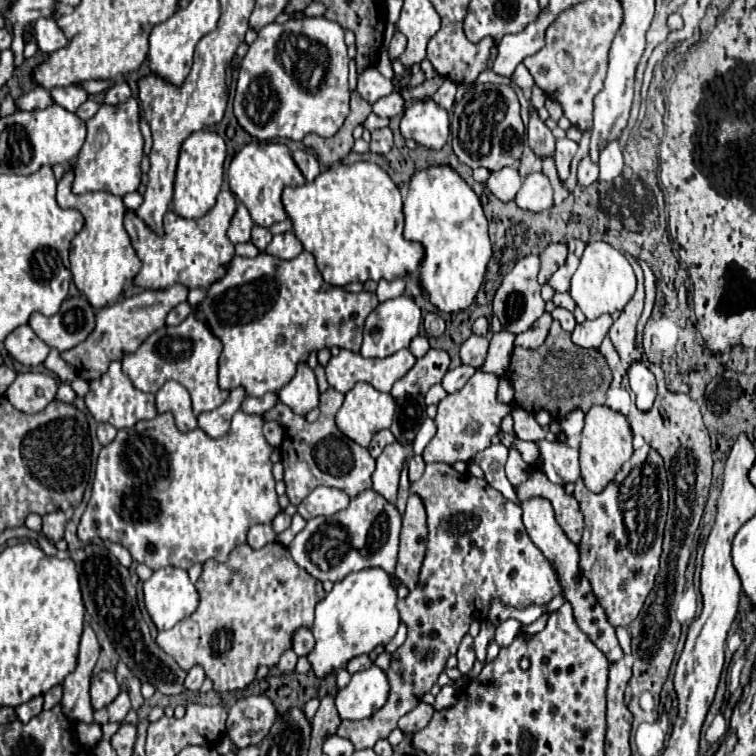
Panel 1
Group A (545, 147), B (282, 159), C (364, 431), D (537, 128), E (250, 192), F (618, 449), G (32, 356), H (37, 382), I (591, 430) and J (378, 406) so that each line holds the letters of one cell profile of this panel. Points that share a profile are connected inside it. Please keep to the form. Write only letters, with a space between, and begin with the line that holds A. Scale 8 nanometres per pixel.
A D
B E
C J
F I
G
H

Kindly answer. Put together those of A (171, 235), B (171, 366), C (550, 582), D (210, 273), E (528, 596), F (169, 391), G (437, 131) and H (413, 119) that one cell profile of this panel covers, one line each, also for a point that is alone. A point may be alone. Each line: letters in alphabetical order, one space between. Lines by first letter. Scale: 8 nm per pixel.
A D
B
C E
F
G H

